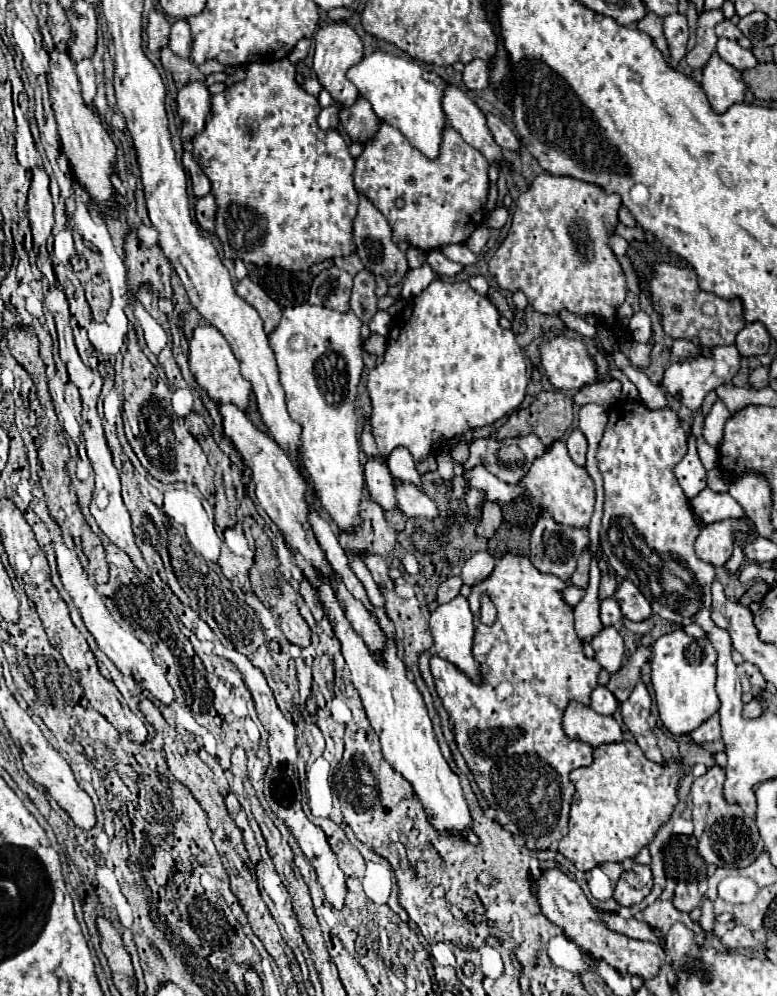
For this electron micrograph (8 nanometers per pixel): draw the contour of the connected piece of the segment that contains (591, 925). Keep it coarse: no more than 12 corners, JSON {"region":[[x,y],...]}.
{"region":[[541,870],[541,912],[587,954],[651,980],[663,946],[609,930],[575,880]]}

